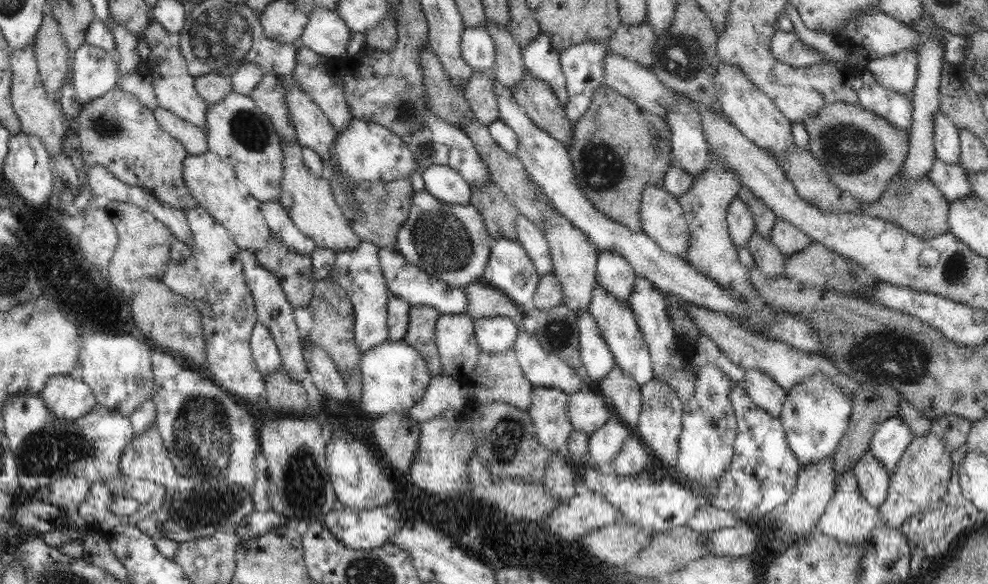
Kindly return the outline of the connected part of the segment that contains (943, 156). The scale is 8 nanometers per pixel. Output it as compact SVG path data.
M940 110L934 117L933 145L935 158L946 164L959 164L961 153L959 129Z

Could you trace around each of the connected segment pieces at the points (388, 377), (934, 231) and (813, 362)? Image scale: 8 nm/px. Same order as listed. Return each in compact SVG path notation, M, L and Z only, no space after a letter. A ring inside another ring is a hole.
M403 339L388 340L366 350L359 363L363 382L361 408L378 417L389 412L409 410L424 396L430 384L431 376L426 361Z
M903 169L899 171L887 186L884 195L876 203L858 202L862 214L878 217L904 228L908 232L925 240L932 240L935 236L949 232L949 203L946 197L939 193L936 185L923 176L916 182L903 180Z
M681 302L685 311L691 316L696 326L701 330L701 334L712 339L716 346L732 361L736 366L748 369L758 369L772 377L772 380L779 384L786 392L795 384L805 380L811 374L823 374L829 376L838 386L849 392L850 396L856 396L860 384L851 379L847 374L840 372L840 369L833 364L830 359L824 356L808 354L798 350L796 347L774 342L758 336L758 334L745 329L736 319L722 311L710 310L691 302Z

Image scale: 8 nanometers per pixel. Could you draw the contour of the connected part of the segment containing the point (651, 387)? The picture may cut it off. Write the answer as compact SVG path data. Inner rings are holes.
M655 376L650 382L641 386L642 410L639 414L639 423L634 432L647 446L649 452L658 456L664 464L675 466L679 451L679 436L682 430L683 404L667 382L658 380Z

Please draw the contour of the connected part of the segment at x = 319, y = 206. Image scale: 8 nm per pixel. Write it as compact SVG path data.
M297 139L292 141L281 140L283 150L283 179L279 202L290 216L298 230L311 238L318 247L330 248L334 251L346 251L356 248L361 240L352 230L349 220L343 215L342 210L332 194L332 187L325 176L316 177L303 163L303 147Z

